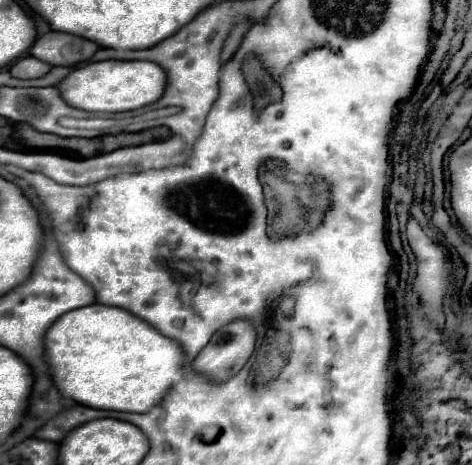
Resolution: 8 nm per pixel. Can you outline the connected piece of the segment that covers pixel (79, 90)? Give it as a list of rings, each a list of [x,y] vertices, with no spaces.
[[[98,61],[72,69],[56,89],[60,97],[76,109],[90,113],[120,113],[158,101],[164,93],[164,79],[164,69],[152,61]]]

